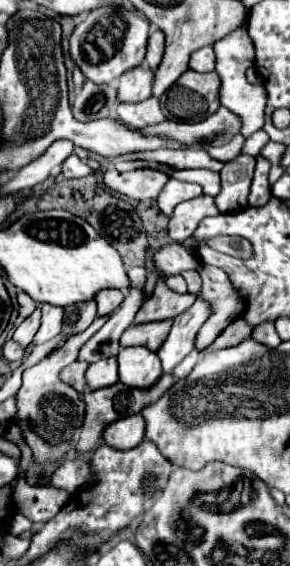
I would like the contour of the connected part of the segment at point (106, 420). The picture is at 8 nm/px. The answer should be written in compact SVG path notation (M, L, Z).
M164 374L152 388L148 390L138 390L138 388L130 388L130 386L124 386L124 384L114 384L114 386L108 386L108 388L100 388L100 390L92 390L92 392L86 392L84 400L86 400L86 416L84 416L84 422L82 422L82 430L80 430L80 440L76 442L76 452L78 454L90 454L96 450L96 446L104 444L102 440L102 432L108 424L124 418L124 416L130 416L130 414L140 414L146 406L150 406L152 402L156 402L158 398L164 396L166 390L170 390L174 384L174 376L170 374Z

